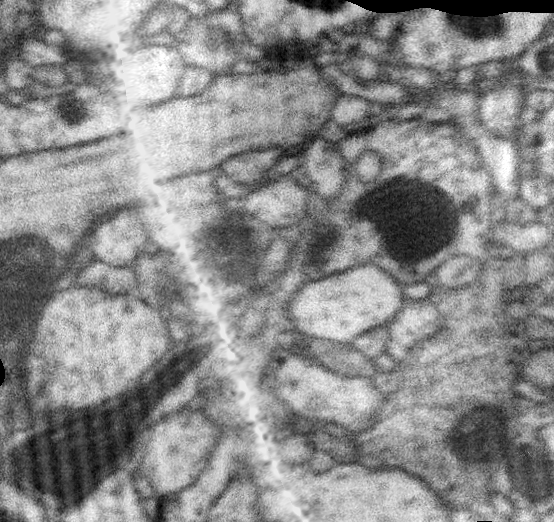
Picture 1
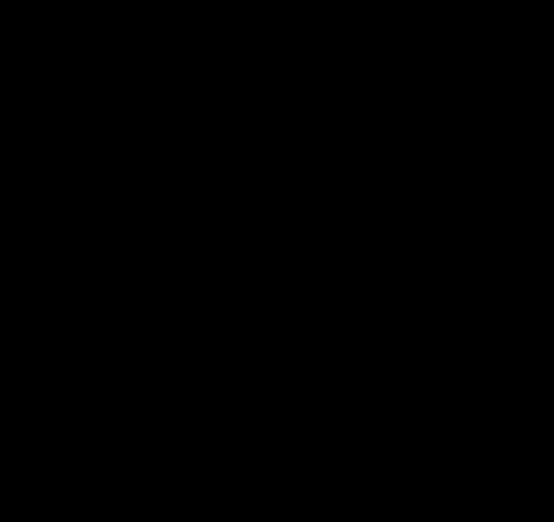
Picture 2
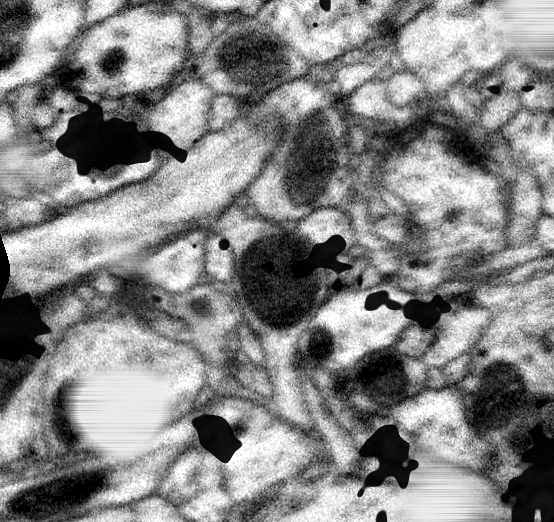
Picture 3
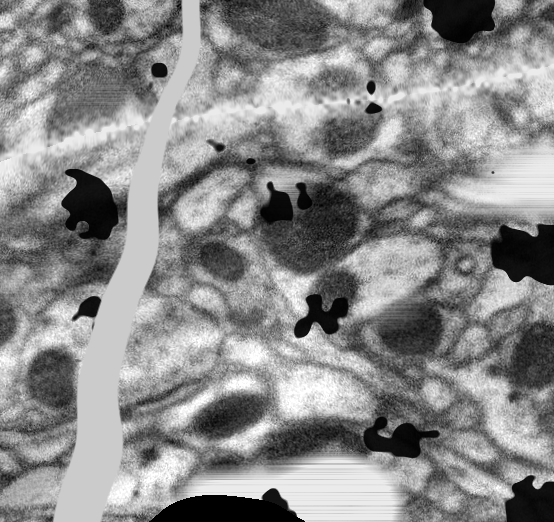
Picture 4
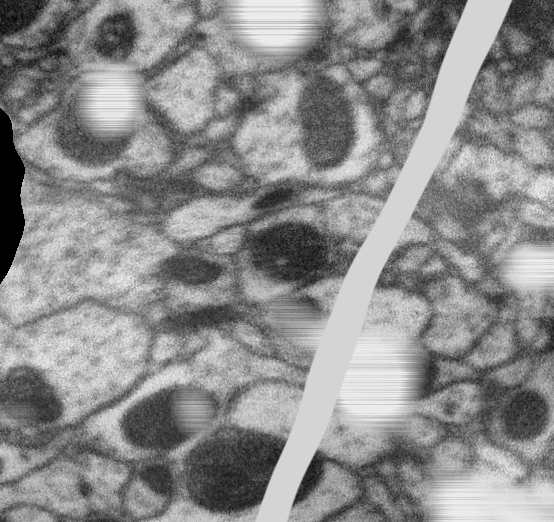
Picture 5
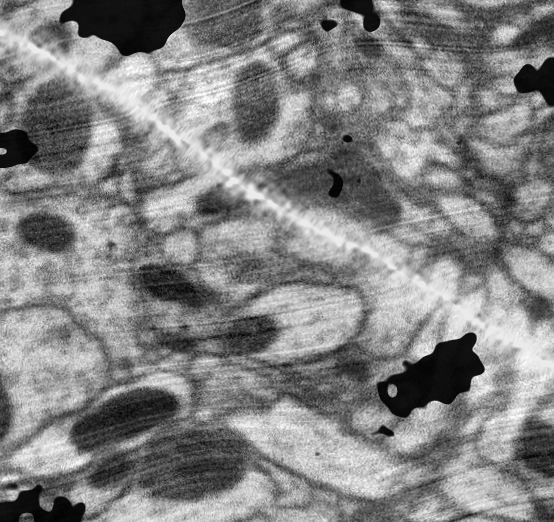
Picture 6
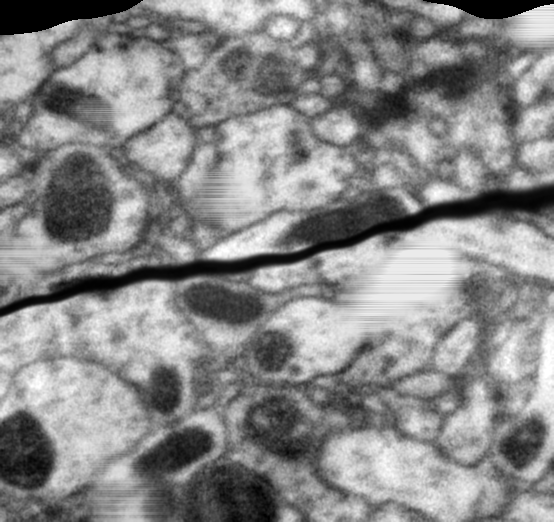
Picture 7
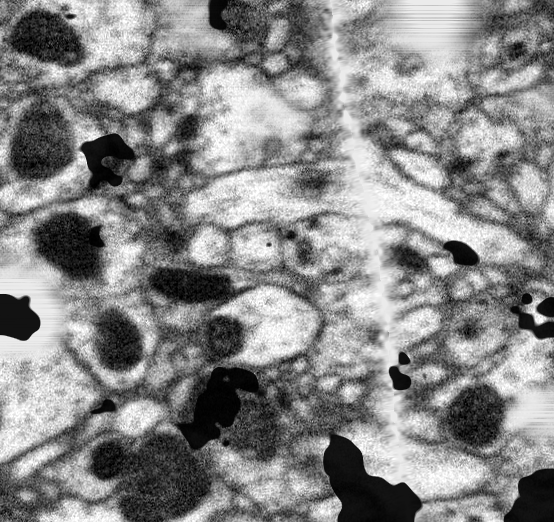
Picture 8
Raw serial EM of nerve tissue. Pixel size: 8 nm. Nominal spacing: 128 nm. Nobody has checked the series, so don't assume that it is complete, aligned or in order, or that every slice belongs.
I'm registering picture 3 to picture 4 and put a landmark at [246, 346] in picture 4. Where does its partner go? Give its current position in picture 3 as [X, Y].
[218, 398]

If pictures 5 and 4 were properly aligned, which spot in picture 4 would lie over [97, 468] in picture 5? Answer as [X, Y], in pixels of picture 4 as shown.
[149, 462]

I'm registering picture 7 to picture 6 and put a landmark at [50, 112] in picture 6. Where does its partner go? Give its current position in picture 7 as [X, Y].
[80, 177]

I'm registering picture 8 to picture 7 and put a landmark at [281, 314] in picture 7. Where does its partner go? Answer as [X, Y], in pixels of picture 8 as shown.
[246, 300]

